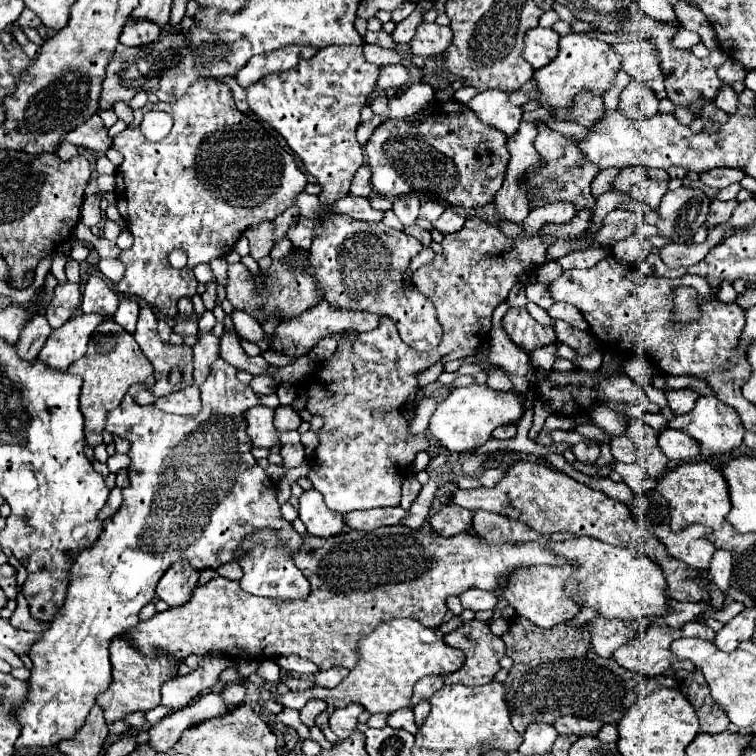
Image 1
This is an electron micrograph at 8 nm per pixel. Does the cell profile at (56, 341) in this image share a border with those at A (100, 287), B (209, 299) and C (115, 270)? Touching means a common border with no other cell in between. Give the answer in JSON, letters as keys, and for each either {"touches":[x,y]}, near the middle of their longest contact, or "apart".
{"A":{"touches":[94,313]},"B":"apart","C":"apart"}

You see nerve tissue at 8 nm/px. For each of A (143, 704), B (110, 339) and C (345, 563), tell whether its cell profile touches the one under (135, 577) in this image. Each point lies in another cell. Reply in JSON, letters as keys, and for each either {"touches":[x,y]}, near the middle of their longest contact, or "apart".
{"A":{"touches":[111,669]},"B":{"touches":[119,404]},"C":{"touches":[281,598]}}

